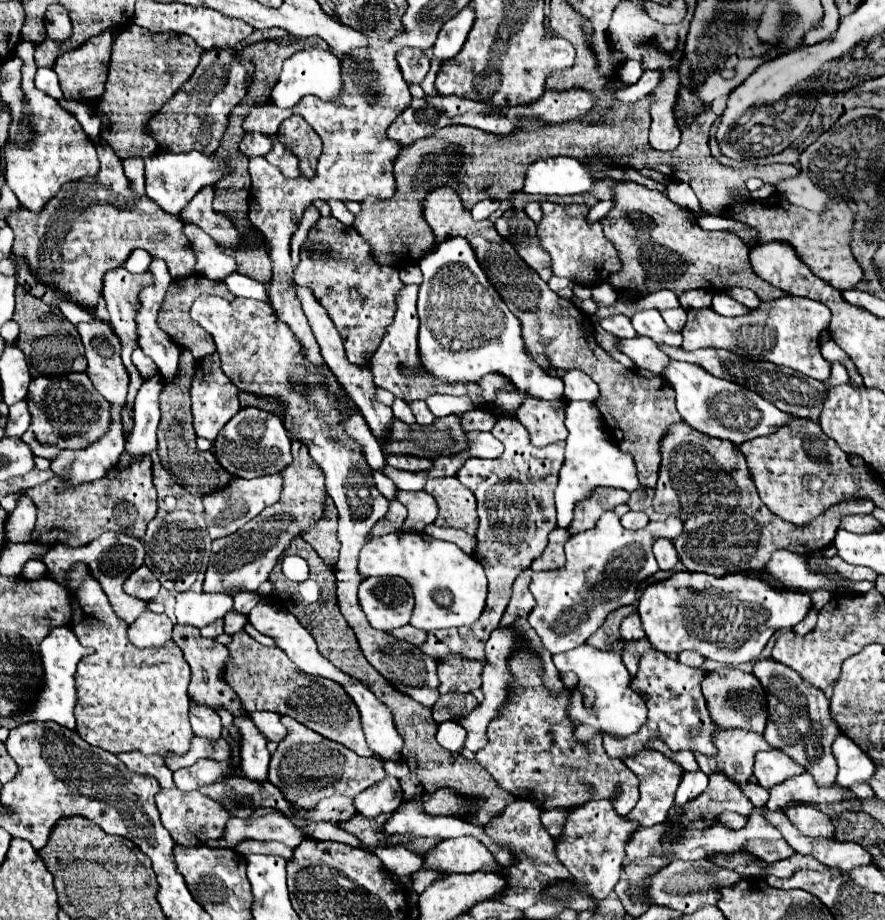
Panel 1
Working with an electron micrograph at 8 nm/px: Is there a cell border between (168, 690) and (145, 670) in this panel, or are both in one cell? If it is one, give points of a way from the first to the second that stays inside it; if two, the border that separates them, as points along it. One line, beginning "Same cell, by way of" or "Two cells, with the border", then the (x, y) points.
Same cell, by way of (161, 684)

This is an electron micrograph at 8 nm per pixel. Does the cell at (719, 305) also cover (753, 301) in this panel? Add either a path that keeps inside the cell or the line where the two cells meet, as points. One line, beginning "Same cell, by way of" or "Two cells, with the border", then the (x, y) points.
Two cells, with the border (723, 292), (726, 295), (732, 297), (732, 299), (735, 299), (738, 303), (745, 305), (748, 309), (751, 310)

